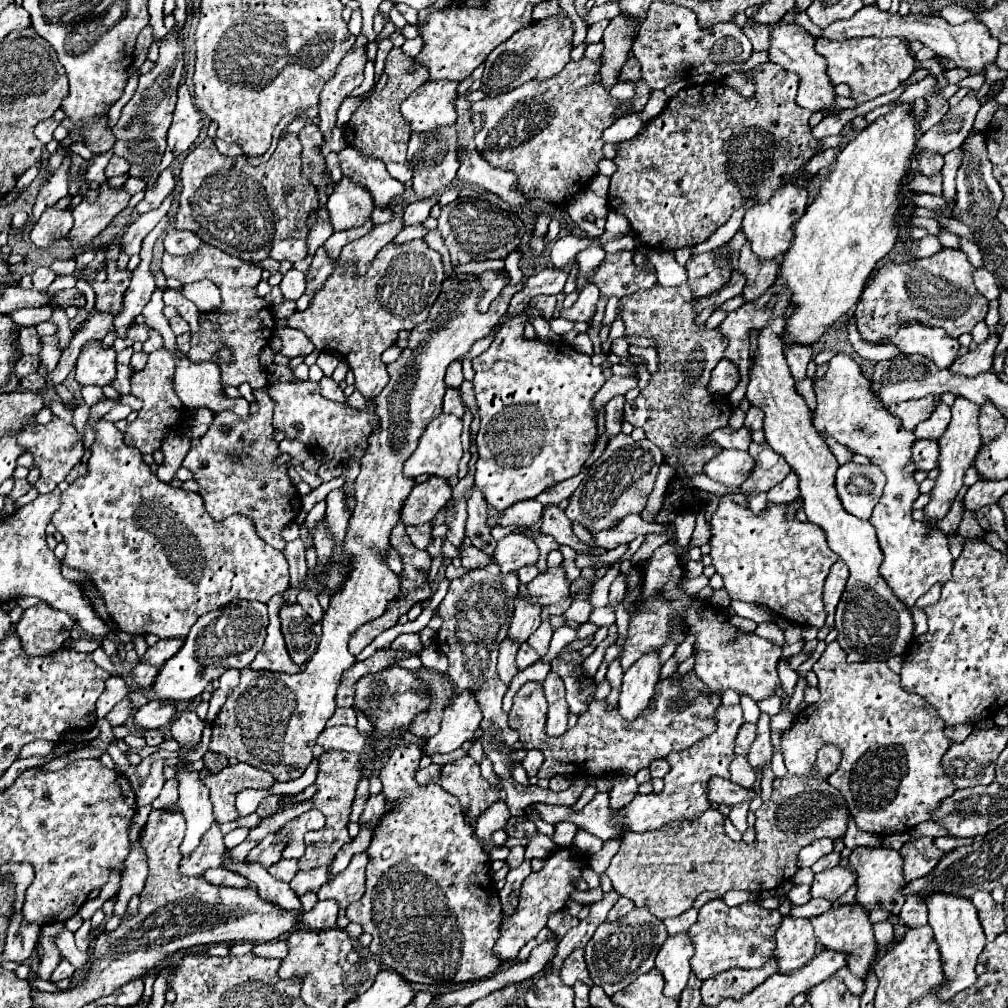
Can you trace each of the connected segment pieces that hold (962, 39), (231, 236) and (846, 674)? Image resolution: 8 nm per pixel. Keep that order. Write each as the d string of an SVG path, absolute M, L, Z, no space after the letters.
M874 4L872 6L864 6L852 18L838 20L838 22L830 24L824 30L824 38L828 38L828 40L864 38L864 36L876 36L876 38L892 38L892 36L896 36L896 38L902 38L906 42L920 40L924 46L932 48L938 56L954 60L956 66L966 68L972 74L982 74L984 66L988 62L996 60L996 54L998 54L998 48L1000 48L1000 42L994 40L994 36L990 36L990 32L986 30L986 26L982 22L978 22L978 20L970 20L970 22L964 22L960 26L952 26L946 20L938 18L938 16L926 16L926 14L900 16L900 14L882 12Z
M284 134L278 140L276 152L270 156L268 162L260 166L248 164L244 156L230 158L218 152L212 138L200 142L182 162L180 168L180 196L178 196L178 210L174 218L174 226L180 230L190 230L206 244L220 248L228 256L246 260L246 262L260 262L268 258L272 242L280 238L306 238L308 234L308 216L312 210L318 208L318 192L316 188L304 178L302 174L302 144L296 134Z
M836 640L826 646L812 670L818 676L818 690L822 696L816 704L806 706L798 714L794 726L782 734L780 748L788 772L798 776L808 774L816 760L816 752L826 744L836 744L838 748L842 748L844 758L840 768L828 778L828 782L840 790L860 830L878 836L888 836L896 832L908 832L914 826L930 820L934 808L938 808L938 804L946 796L952 796L956 790L940 764L952 740L944 734L946 724L942 722L938 712L918 694L902 690L900 676L892 672L886 662L848 664L846 654L842 652Z

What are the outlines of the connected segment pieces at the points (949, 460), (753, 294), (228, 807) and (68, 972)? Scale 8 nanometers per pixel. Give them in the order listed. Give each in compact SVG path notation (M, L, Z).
M956 398L954 404L952 404L952 422L950 422L948 430L944 432L944 436L938 440L938 444L940 444L940 464L938 464L940 466L940 476L936 478L936 486L930 494L932 500L924 508L926 518L928 518L930 524L936 524L938 518L944 518L948 514L950 504L954 502L958 490L962 488L964 472L974 464L976 452L982 446L980 428L978 428L978 412L980 412L980 406L966 400L966 398Z
M746 242L740 250L740 258L738 258L738 270L746 274L748 284L744 288L744 298L746 300L756 300L762 292L766 292L766 288L770 288L776 280L778 274L778 260L758 260L754 256L754 252L750 250L750 244Z
M236 764L226 766L218 774L200 772L202 780L210 788L210 800L212 800L213 814L219 823L233 822L239 815L235 809L236 794L244 788L266 788L270 790L274 780L270 772L258 770L250 764Z
M62 960L60 962L60 966L52 972L52 976L50 976L50 982L58 982L58 980L64 980L64 978L70 978L72 976L72 964L68 962L68 960Z

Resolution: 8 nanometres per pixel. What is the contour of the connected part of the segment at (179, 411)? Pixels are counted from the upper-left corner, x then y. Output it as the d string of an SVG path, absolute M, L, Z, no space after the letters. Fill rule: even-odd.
M160 348L148 356L144 370L132 376L132 396L140 398L144 402L144 408L138 412L138 418L128 424L124 440L128 446L138 448L142 454L154 454L160 450L162 438L184 418L184 408L174 392L174 358L176 356L172 352Z

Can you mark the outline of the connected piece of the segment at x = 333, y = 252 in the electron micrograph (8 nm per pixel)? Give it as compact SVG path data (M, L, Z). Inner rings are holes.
M366 220L366 224L360 226L360 228L346 230L346 232L334 232L334 234L328 238L328 242L324 244L324 248L326 248L326 252L330 254L330 258L336 258L336 256L340 254L340 250L344 248L344 244L348 244L350 240L356 240L358 236L364 236L366 232L370 232L370 228L372 228L372 220Z

